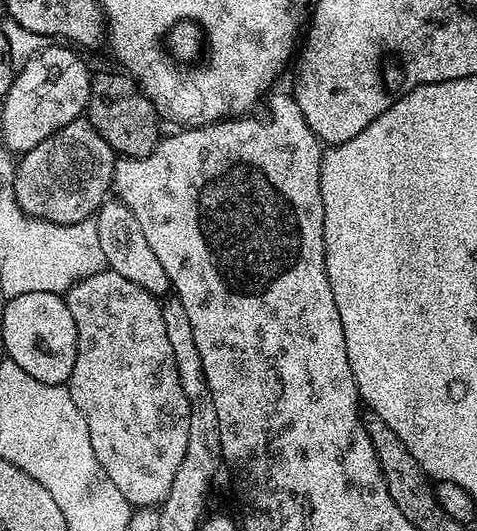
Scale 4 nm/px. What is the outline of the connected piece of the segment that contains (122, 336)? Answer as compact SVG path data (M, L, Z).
M108 268L82 278L66 291L65 297L79 337L77 360L73 360L71 379L65 385L73 396L73 404L77 404L81 416L85 416L89 444L93 444L93 456L99 462L102 477L107 477L106 481L125 496L131 507L158 507L169 496L173 476L177 476L177 467L185 457L191 407L185 392L181 392L173 348L169 336L165 336L160 299Z

